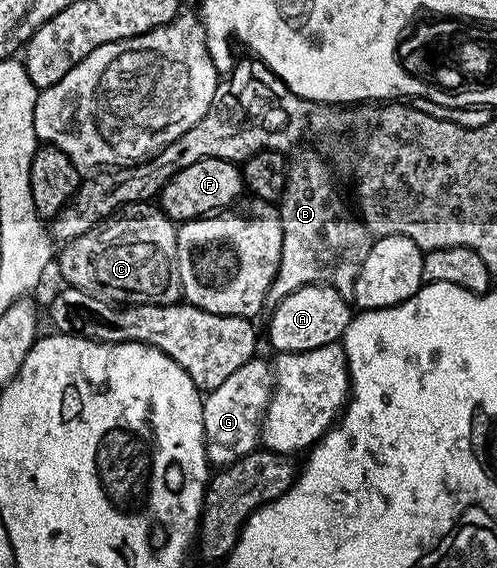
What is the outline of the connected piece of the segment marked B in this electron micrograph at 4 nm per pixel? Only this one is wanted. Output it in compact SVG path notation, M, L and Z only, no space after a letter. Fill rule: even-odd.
M299 158L296 162L292 161L287 167L287 183L277 209L281 220L281 260L277 276L271 281L267 293L266 305L276 307L279 302L305 285L332 286L340 294L351 296L361 266L370 252L373 235L362 217L356 216L353 210L351 215L350 208L335 191L335 186L331 183L330 168L319 158Z

